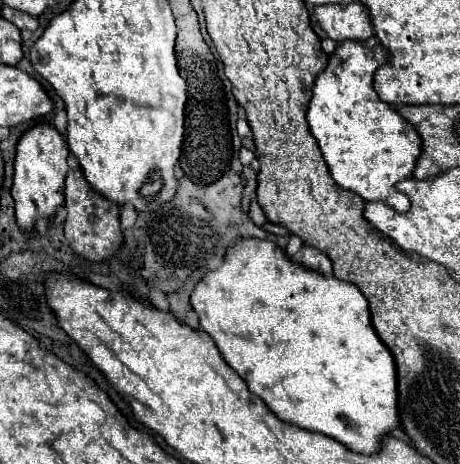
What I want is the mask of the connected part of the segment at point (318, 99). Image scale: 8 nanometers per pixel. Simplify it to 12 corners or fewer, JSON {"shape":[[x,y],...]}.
{"shape":[[337,42],[307,122],[341,188],[407,212],[421,136]]}

